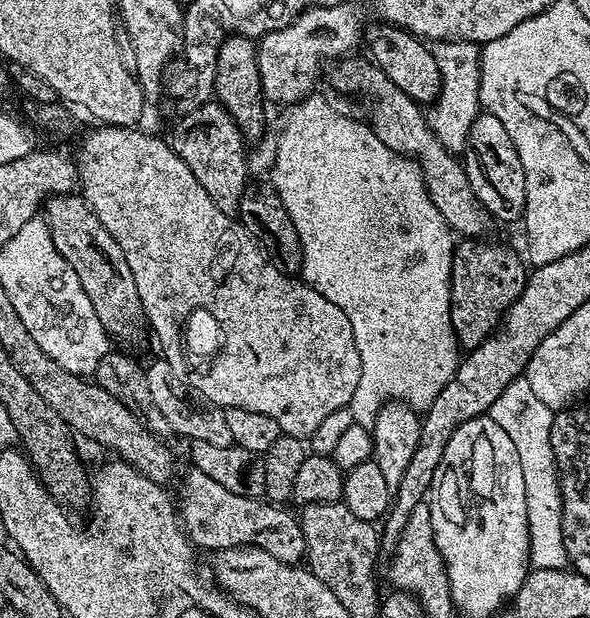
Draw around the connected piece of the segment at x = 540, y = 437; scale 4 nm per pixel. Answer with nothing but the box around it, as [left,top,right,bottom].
[488,376,568,570]

